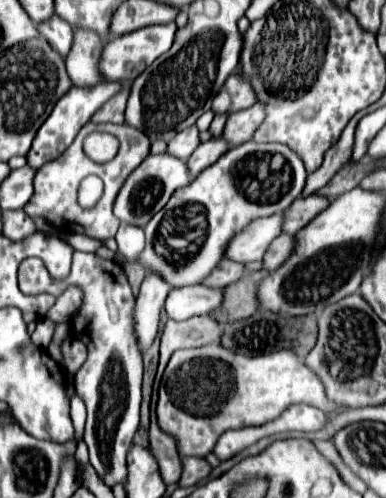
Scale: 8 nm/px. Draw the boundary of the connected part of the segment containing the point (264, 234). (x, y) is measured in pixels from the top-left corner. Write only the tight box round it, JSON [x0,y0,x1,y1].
[226,216,284,262]

